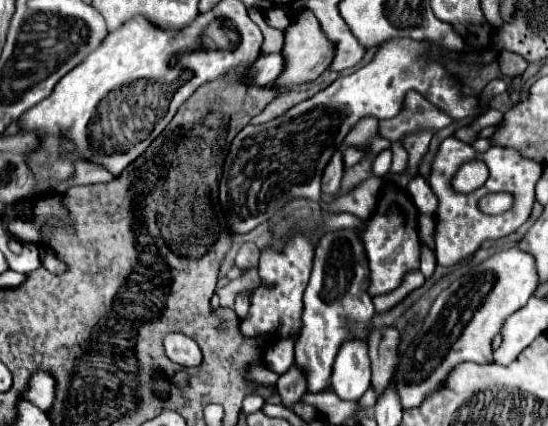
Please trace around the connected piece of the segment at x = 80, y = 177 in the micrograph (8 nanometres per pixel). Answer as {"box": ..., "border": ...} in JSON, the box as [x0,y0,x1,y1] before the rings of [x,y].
{"box":[73,164,113,184],"border":[[[77,164],[77,180],[73,180],[73,184],[95,184],[109,180],[113,180],[113,174],[105,172],[105,168],[97,168],[95,164]]]}

